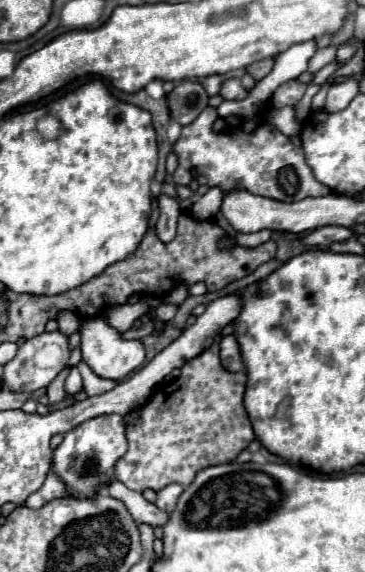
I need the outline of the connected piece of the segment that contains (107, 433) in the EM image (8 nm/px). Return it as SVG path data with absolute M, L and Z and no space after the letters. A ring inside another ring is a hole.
M105 414L79 424L63 436L63 442L53 450L51 470L61 478L69 496L93 498L115 480L115 464L127 452L125 422L119 414Z

